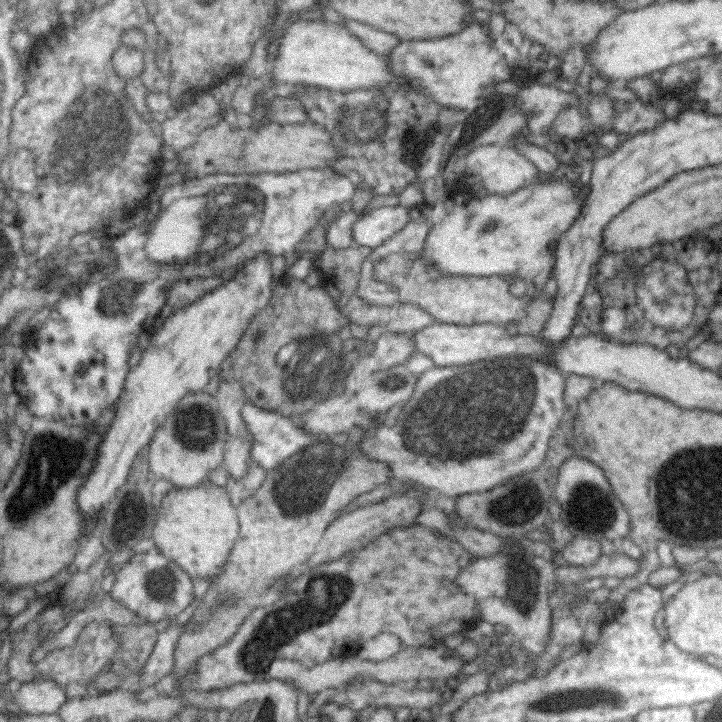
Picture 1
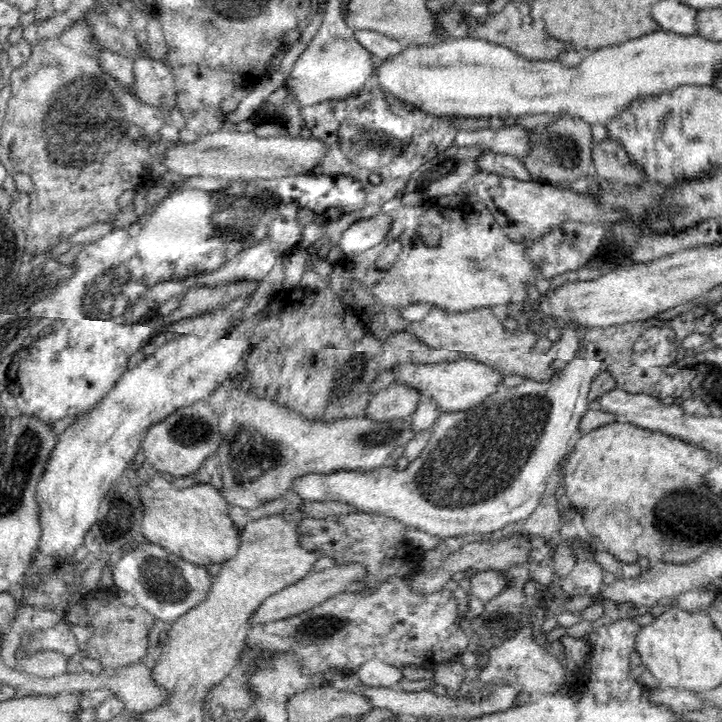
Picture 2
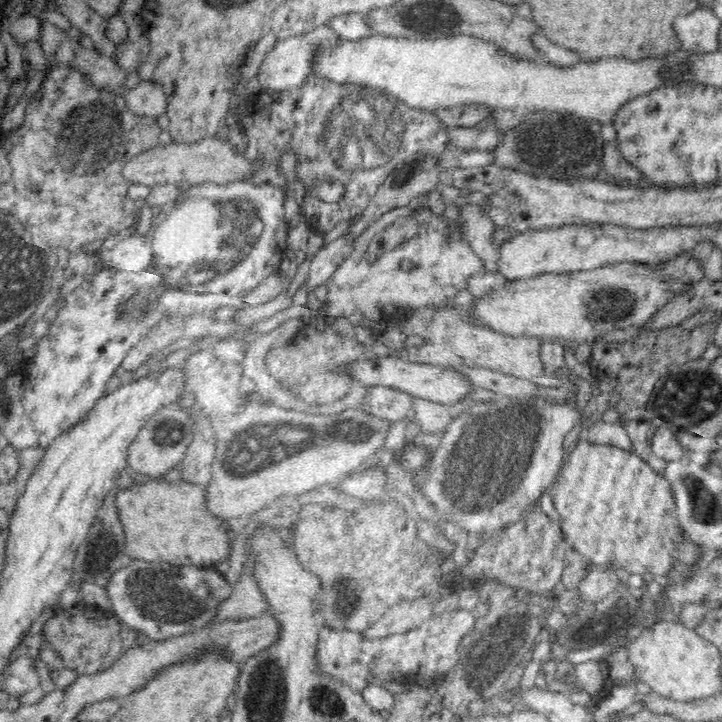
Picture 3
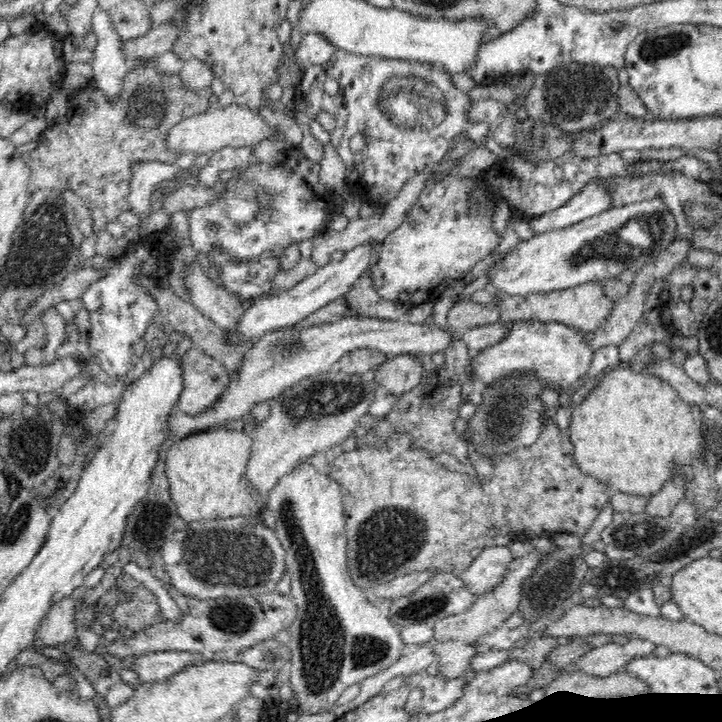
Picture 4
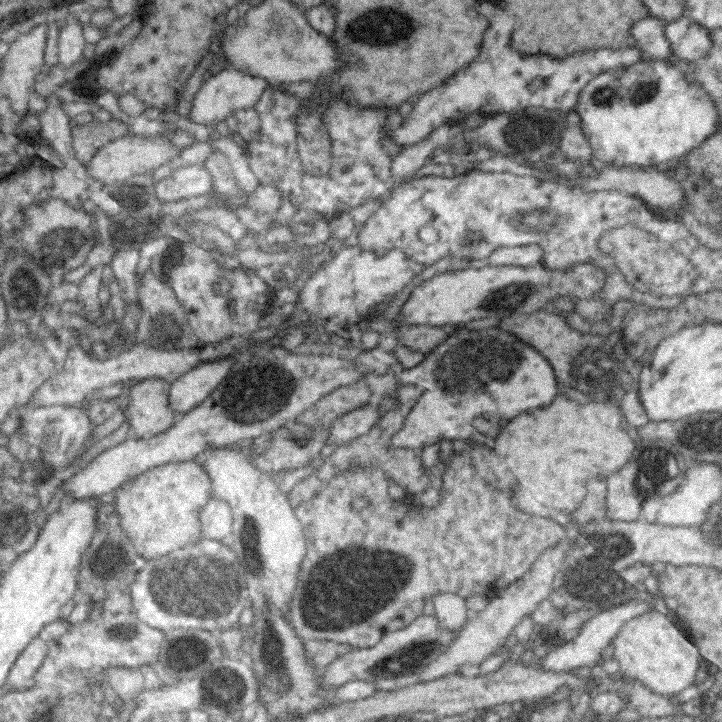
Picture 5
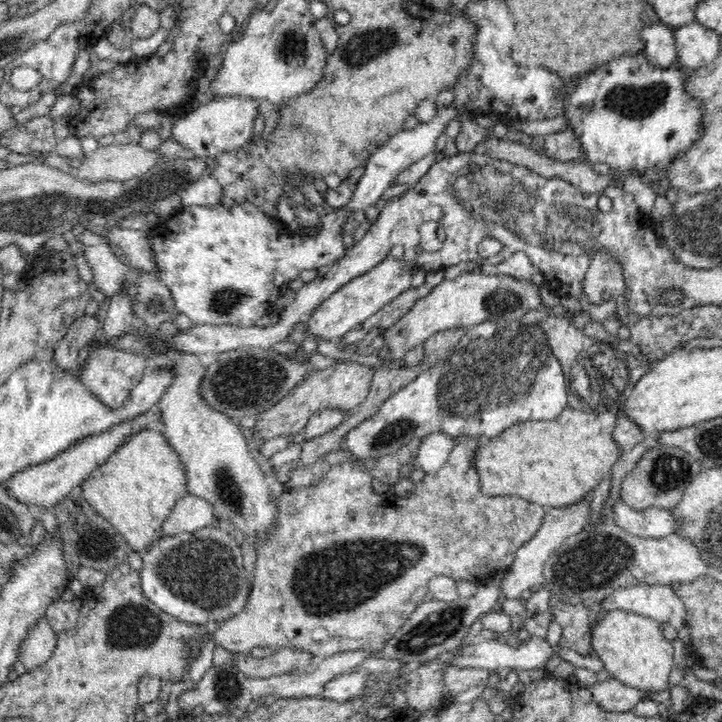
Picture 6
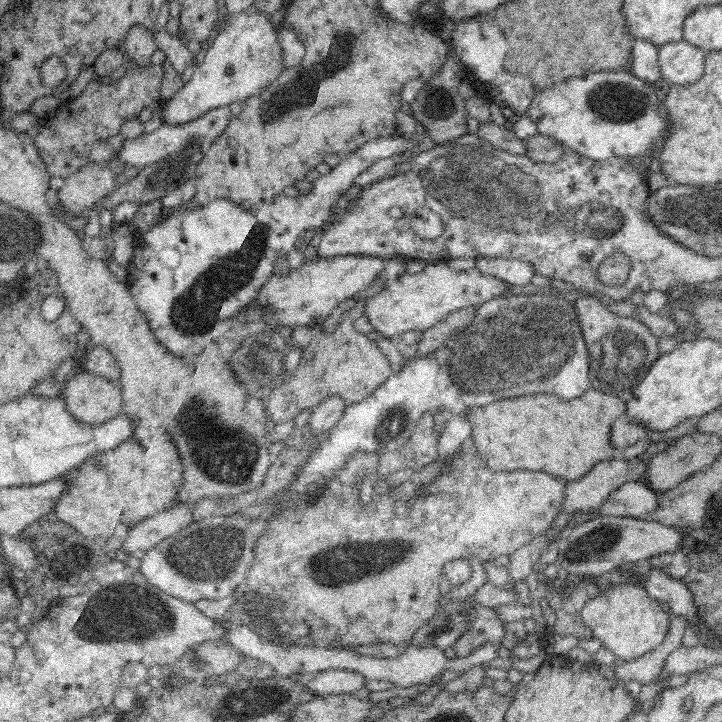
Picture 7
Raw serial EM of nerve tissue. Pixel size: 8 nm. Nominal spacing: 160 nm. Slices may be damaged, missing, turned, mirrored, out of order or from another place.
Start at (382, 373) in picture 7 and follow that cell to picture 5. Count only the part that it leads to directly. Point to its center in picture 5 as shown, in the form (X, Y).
(322, 413)

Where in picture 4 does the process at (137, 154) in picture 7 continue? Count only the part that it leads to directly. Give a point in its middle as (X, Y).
(315, 48)

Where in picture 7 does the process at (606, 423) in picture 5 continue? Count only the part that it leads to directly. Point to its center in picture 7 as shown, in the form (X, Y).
(538, 433)

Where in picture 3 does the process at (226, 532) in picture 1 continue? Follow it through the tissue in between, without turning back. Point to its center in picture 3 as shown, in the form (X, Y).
(166, 521)

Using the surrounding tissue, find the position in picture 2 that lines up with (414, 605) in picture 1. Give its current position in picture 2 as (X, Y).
(406, 640)

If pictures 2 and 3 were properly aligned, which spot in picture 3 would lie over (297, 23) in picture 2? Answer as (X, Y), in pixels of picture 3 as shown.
(287, 8)

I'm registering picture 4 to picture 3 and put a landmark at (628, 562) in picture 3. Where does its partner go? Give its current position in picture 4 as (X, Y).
(678, 504)

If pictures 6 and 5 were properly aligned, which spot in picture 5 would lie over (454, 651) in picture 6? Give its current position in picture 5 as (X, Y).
(454, 665)

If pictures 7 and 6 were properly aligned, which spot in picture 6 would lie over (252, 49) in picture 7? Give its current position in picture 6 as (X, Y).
(277, 39)

